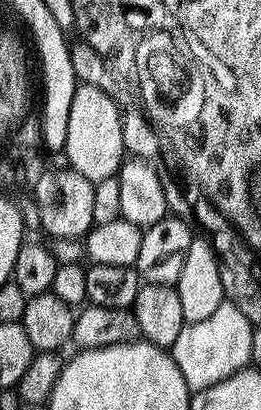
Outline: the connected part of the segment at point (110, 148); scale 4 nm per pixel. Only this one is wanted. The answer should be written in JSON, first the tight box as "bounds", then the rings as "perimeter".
{"bounds":[64,84,122,183],"perimeter":[[[79,84],[75,88],[72,107],[68,111],[68,135],[64,152],[70,160],[70,168],[95,183],[115,176],[122,168],[122,115],[113,99],[104,95],[100,87]]]}

